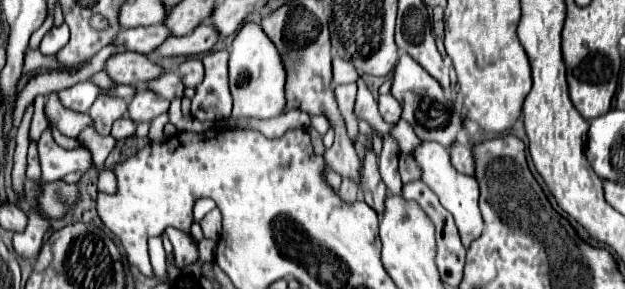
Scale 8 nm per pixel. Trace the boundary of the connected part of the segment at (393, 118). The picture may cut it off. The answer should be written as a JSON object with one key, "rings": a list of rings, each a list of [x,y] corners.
{"rings":[[[379,95],[379,113],[381,113],[383,121],[395,125],[401,117],[401,105],[391,95]]]}

